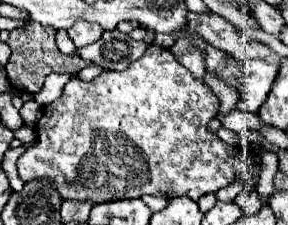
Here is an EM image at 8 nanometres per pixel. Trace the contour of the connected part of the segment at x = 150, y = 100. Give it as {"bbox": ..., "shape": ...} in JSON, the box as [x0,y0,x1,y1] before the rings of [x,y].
{"bbox":[18,45,260,203],"shape":[[[148,45],[144,57],[132,63],[126,71],[102,71],[88,83],[72,79],[62,95],[44,107],[44,115],[36,125],[36,145],[18,159],[18,173],[22,181],[34,181],[40,177],[52,179],[64,199],[90,199],[92,203],[104,203],[168,191],[170,197],[188,195],[192,201],[198,201],[202,195],[216,193],[234,183],[244,171],[244,179],[260,175],[260,169],[246,157],[242,147],[224,143],[208,129],[208,123],[216,115],[218,97],[214,91],[180,65],[170,49]]]}

